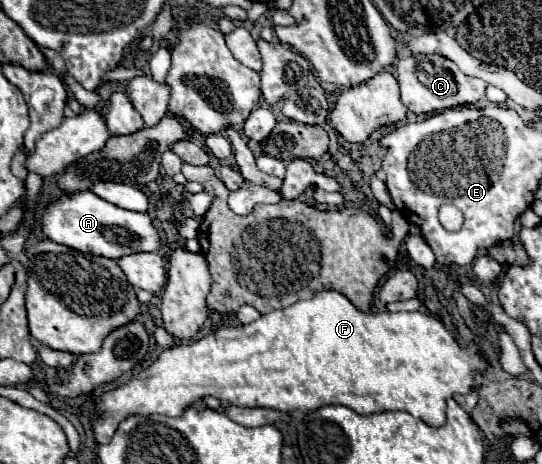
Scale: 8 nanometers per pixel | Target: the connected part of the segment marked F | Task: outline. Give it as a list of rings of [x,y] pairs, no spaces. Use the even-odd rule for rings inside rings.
[[[321,291],[317,293],[313,299],[309,301],[297,301],[295,305],[289,305],[285,309],[277,309],[271,311],[267,315],[261,315],[257,321],[249,323],[249,325],[237,325],[237,327],[221,327],[219,331],[215,331],[215,335],[207,335],[195,343],[187,343],[187,345],[173,345],[171,349],[165,349],[157,361],[153,365],[149,365],[147,369],[143,369],[139,375],[135,375],[133,379],[129,379],[125,385],[105,393],[99,401],[97,401],[97,411],[103,411],[105,415],[93,421],[93,433],[95,439],[99,443],[109,443],[117,425],[121,423],[121,419],[125,419],[131,413],[141,413],[141,415],[151,415],[151,413],[163,413],[169,417],[179,417],[183,413],[183,409],[191,403],[195,403],[197,399],[205,397],[205,395],[215,395],[217,399],[221,399],[221,403],[233,403],[233,405],[243,405],[243,407],[271,407],[283,413],[291,413],[291,411],[315,411],[323,405],[345,405],[349,409],[353,409],[359,415],[371,415],[371,413],[381,413],[381,411],[407,411],[413,417],[419,417],[421,421],[425,421],[427,425],[439,427],[443,425],[443,411],[445,411],[445,401],[449,397],[453,397],[455,393],[467,393],[471,387],[475,387],[475,375],[481,373],[487,367],[487,363],[479,357],[477,347],[469,345],[467,349],[463,349],[453,337],[451,333],[443,327],[443,323],[437,317],[431,317],[430,314],[420,313],[419,311],[399,311],[399,313],[385,313],[385,315],[365,315],[361,313],[343,293],[339,291]]]

